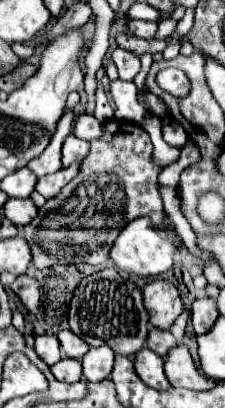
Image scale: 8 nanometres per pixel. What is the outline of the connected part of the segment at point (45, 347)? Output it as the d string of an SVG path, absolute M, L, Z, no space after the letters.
M39 335L35 339L35 351L37 355L51 367L55 365L63 355L61 355L61 345L55 335Z

